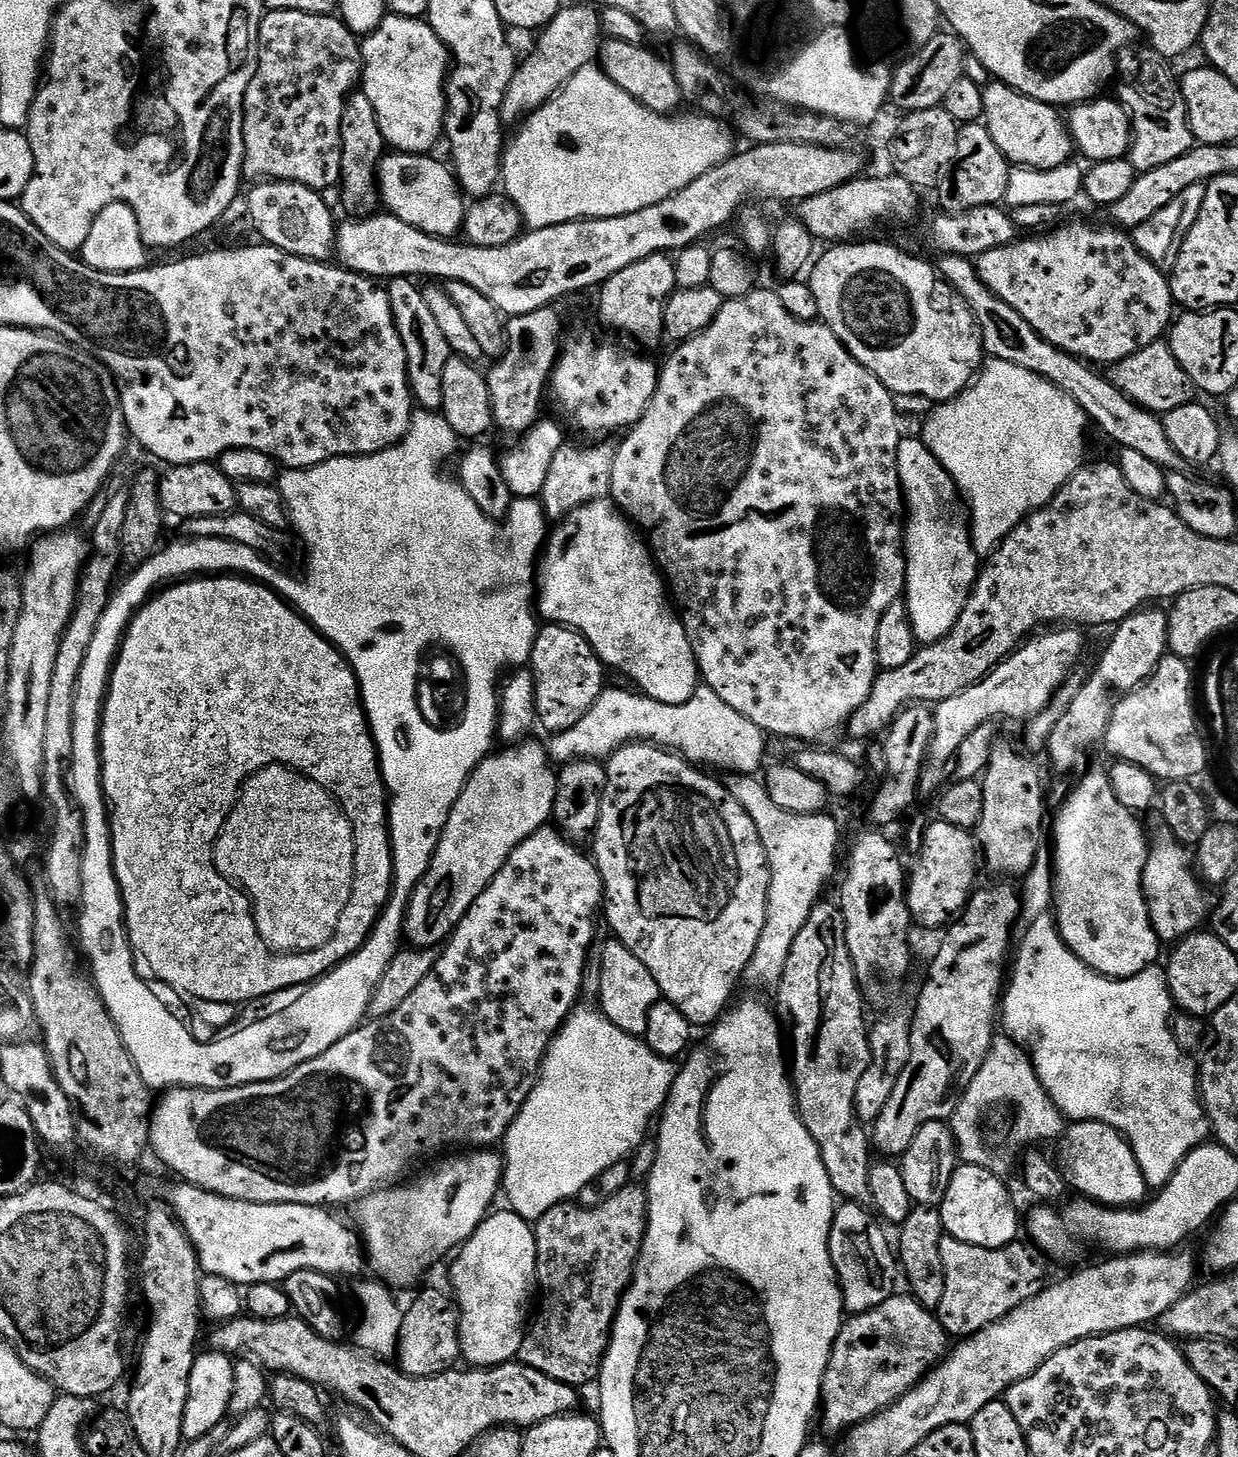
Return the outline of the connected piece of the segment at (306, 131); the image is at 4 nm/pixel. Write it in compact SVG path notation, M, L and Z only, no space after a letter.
M298 10L265 11L264 21L260 23L258 59L244 95L243 179L248 182L289 180L317 190L335 189L340 183L342 110L361 80L357 37L339 15L319 16Z

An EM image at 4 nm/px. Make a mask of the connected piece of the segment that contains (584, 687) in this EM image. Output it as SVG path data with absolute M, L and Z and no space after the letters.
M548 622L537 631L530 671L534 678L536 719L539 727L544 727L548 734L577 726L606 689L606 666L582 633L565 624Z

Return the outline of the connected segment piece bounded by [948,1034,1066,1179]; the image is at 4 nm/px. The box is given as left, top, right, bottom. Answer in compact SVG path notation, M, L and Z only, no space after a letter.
M1006 1034L993 1037L991 1048L982 1066L971 1079L970 1086L964 1091L954 1114L948 1120L956 1140L959 1161L968 1165L982 1166L1000 1179L1005 1179L1010 1170L1010 1162L1002 1153L989 1146L980 1126L986 1110L1000 1103L1009 1103L1016 1109L1012 1126L1012 1136L1016 1141L1027 1141L1032 1144L1042 1140L1054 1142L1062 1137L1066 1127L1064 1114L1046 1094L1032 1064L1031 1055Z

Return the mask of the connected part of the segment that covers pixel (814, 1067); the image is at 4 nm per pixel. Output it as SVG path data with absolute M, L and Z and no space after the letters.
M835 903L816 905L806 926L798 933L790 947L786 968L778 983L780 1000L788 1004L792 1011L792 1048L790 1044L790 1076L794 1081L796 1108L800 1111L810 1138L822 1154L822 1162L830 1174L830 1186L837 1197L845 1201L860 1204L863 1208L872 1208L868 1171L874 1163L874 1149L870 1143L870 1132L856 1119L856 1091L862 1074L870 1062L869 1021L864 1021L866 1001L860 993L860 983L856 981L856 971L846 944L846 926L840 917L840 909Z

